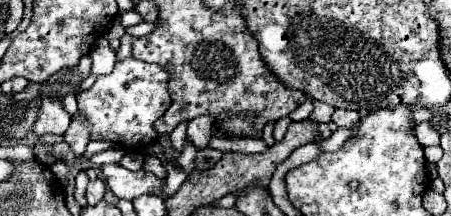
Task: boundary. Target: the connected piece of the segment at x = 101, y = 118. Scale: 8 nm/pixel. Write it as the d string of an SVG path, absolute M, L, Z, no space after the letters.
M137 58L117 60L111 74L99 76L89 90L77 92L79 114L87 120L91 140L107 140L115 148L137 152L141 146L151 146L159 134L153 130L157 118L161 118L172 100L168 93L169 73L157 64L147 64Z

